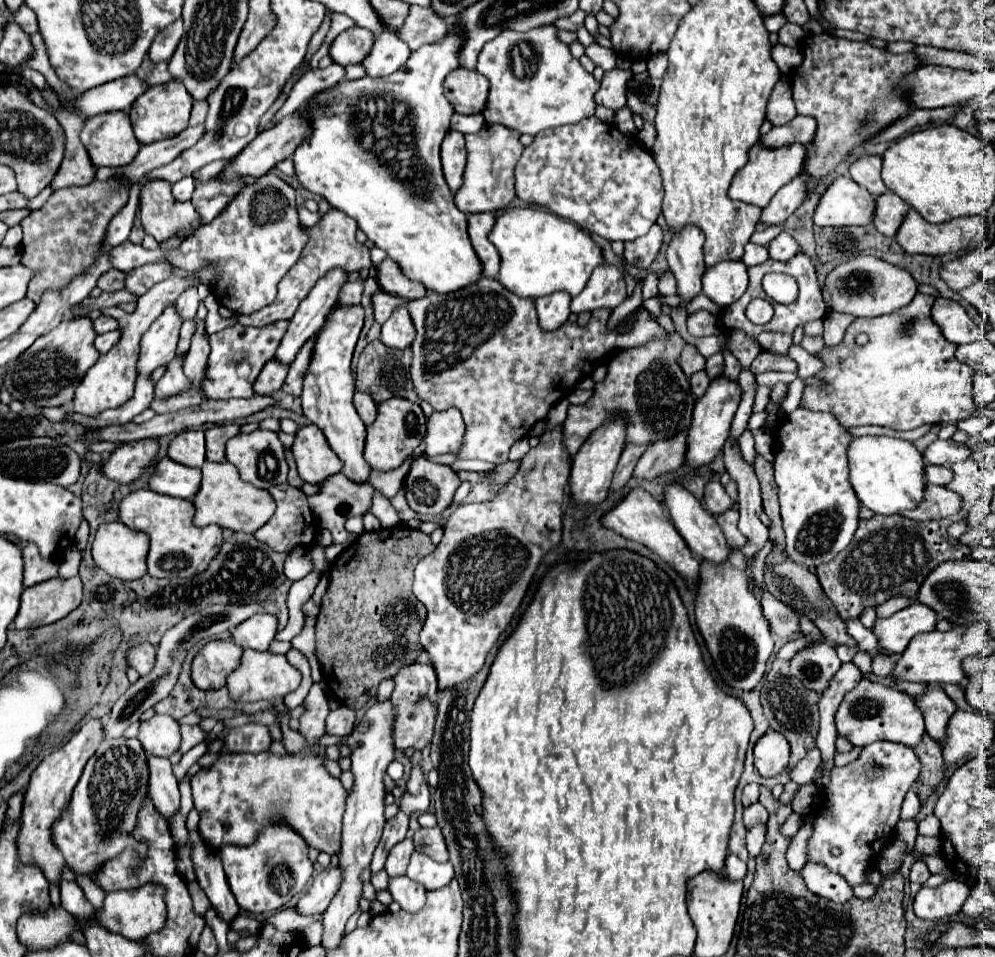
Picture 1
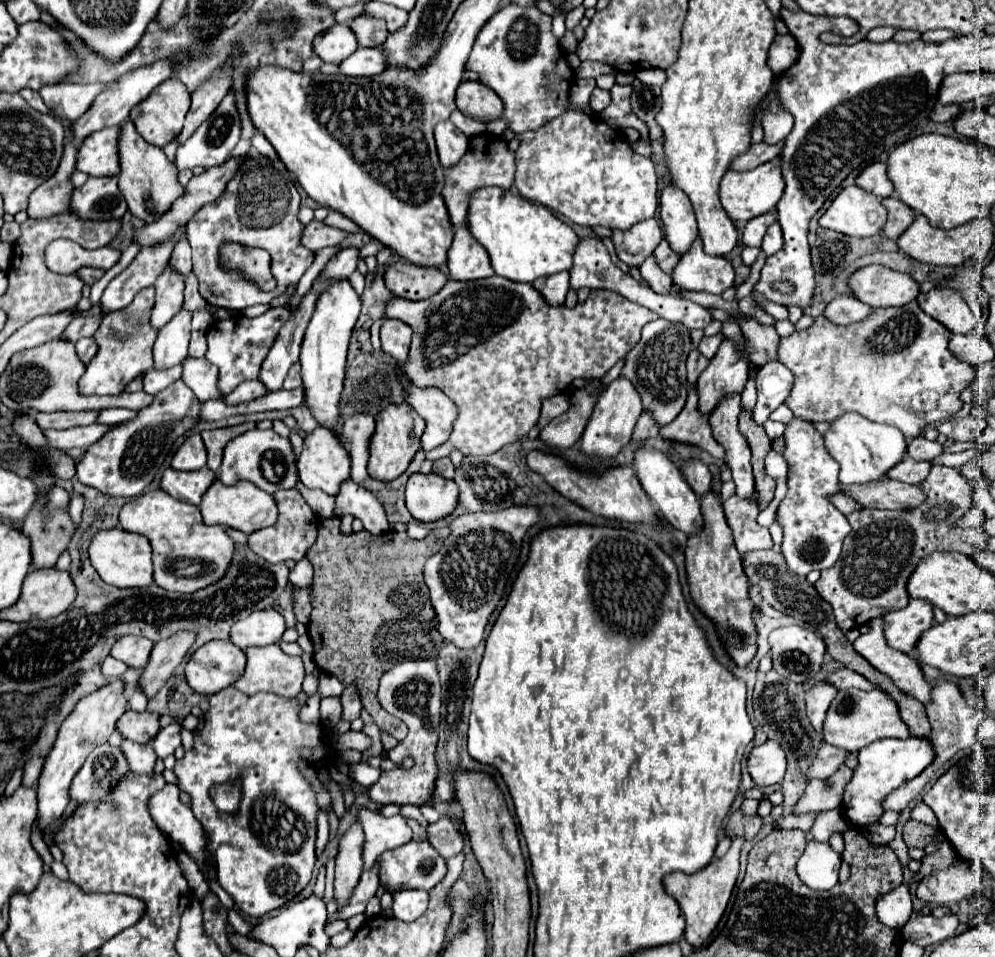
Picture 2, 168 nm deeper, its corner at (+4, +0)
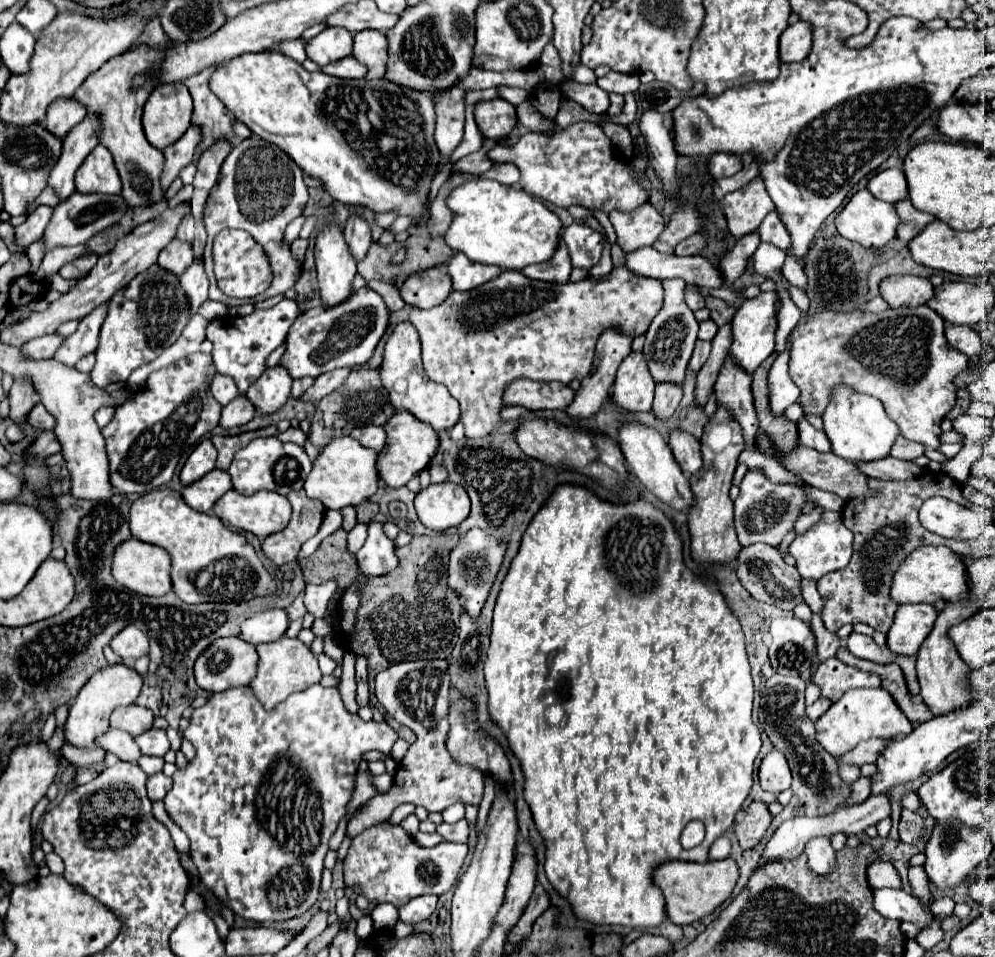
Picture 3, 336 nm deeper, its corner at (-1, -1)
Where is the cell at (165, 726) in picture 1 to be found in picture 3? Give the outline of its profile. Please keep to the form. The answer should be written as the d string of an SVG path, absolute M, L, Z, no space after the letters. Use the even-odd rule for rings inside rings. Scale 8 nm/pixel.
M130 705L130 707L122 707L114 711L110 717L110 725L122 731L128 731L130 735L136 737L136 735L146 733L154 725L154 715L146 707Z

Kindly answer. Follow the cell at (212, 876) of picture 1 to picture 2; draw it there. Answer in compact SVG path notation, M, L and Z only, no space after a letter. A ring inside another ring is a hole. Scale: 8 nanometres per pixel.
M165 784L163 790L155 792L149 798L149 814L153 822L159 826L163 834L167 834L171 840L181 842L183 848L195 858L207 864L211 878L215 878L213 866L209 864L205 856L205 832L195 820L191 808L181 802L179 788L175 784Z

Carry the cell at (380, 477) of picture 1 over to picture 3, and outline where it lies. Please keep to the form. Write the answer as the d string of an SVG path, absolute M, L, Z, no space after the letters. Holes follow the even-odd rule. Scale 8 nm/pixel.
M366 425L362 429L354 429L350 435L354 439L358 439L364 447L370 447L370 449L376 449L376 451L380 451L384 447L384 439L386 439L384 429L376 427L376 425Z

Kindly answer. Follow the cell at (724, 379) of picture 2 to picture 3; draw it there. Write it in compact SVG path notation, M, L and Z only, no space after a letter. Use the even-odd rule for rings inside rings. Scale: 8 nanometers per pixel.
M760 293L756 299L746 301L732 319L732 345L728 355L734 357L738 367L742 367L748 375L752 375L758 365L774 351L774 331L776 331L776 293Z

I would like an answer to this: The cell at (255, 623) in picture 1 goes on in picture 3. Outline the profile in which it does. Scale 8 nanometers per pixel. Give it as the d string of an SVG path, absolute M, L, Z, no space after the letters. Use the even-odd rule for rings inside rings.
M284 609L262 611L242 623L240 637L250 645L272 643L272 641L278 641L280 637L284 637L288 623L290 621L288 621L288 615Z

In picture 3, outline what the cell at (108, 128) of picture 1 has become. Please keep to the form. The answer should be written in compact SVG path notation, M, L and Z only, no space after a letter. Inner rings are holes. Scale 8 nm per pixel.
M96 145L94 151L84 159L76 171L76 191L82 193L112 193L118 195L122 189L112 153L104 145Z

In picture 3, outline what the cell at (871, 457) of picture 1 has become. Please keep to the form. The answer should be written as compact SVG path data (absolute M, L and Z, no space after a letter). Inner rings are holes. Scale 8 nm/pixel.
M838 387L830 405L826 407L824 419L824 433L832 445L832 453L844 457L852 463L868 463L878 461L890 455L896 437L900 435L898 425L886 415L882 403L870 395L852 393L852 389Z

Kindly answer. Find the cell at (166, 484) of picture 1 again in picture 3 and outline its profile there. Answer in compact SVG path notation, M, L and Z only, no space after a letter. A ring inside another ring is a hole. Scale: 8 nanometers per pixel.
M212 469L212 473L206 473L206 477L182 487L180 495L182 499L196 511L210 513L212 505L228 491L232 489L230 485L230 475L220 469Z

